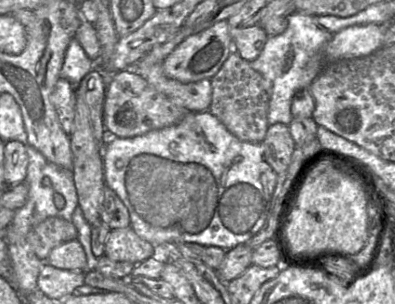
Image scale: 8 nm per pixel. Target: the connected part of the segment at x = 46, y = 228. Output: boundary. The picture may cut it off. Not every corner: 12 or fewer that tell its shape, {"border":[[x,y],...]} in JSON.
{"border":[[49,217],[27,234],[40,259],[77,239],[72,221]]}

